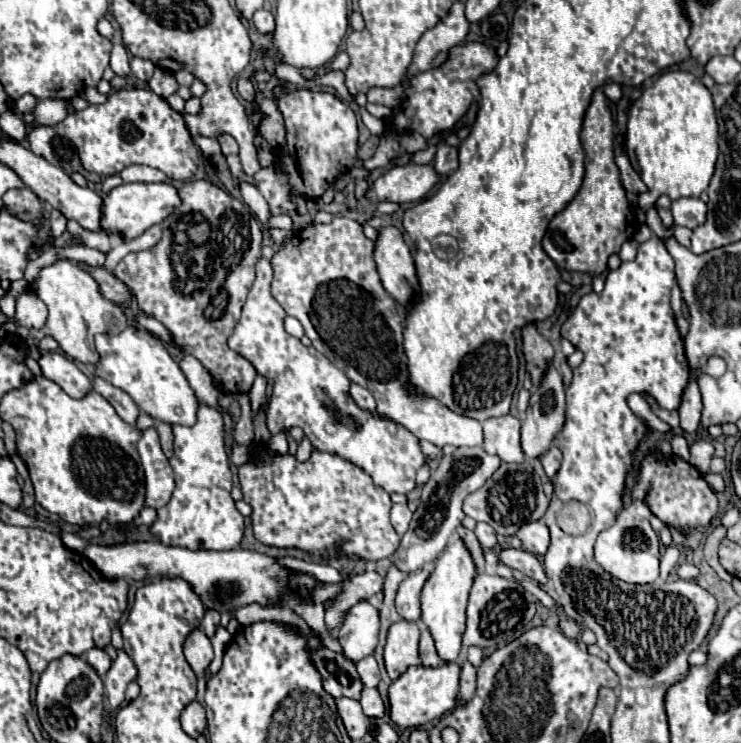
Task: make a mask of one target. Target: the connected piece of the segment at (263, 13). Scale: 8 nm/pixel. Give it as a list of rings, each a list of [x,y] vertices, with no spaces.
[[[264,8],[256,10],[254,16],[252,16],[252,22],[254,22],[254,26],[256,26],[256,30],[258,30],[260,34],[270,34],[270,32],[274,32],[274,16],[272,16],[270,10],[264,10]]]

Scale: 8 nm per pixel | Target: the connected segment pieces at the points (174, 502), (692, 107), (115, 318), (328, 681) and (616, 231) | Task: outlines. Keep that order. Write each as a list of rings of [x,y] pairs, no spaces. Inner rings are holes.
[[[200,404],[198,422],[194,426],[174,426],[174,454],[170,458],[170,466],[176,474],[176,490],[166,506],[158,510],[158,520],[152,524],[152,534],[160,538],[168,546],[180,546],[188,550],[234,550],[238,548],[244,534],[244,516],[238,512],[230,488],[232,488],[232,472],[228,454],[224,448],[224,422],[222,414],[210,406]]]
[[[682,70],[664,72],[660,78],[654,80],[654,84],[646,86],[642,90],[642,98],[638,98],[630,106],[628,126],[626,126],[626,148],[628,152],[636,154],[640,178],[648,188],[646,192],[638,194],[639,223],[645,223],[641,221],[641,215],[643,217],[648,208],[654,206],[662,194],[666,194],[670,200],[698,198],[708,188],[710,178],[714,174],[714,164],[718,158],[718,124],[716,124],[716,112],[714,112],[714,104],[712,104],[712,96],[708,88],[690,72],[682,72]]]
[[[58,260],[56,264],[44,268],[36,280],[36,294],[38,298],[48,306],[48,322],[42,330],[33,332],[33,329],[27,329],[17,326],[16,334],[27,344],[28,347],[37,345],[44,336],[52,336],[60,348],[70,356],[72,360],[84,362],[84,364],[98,364],[98,352],[94,348],[94,336],[96,334],[120,334],[128,326],[128,318],[124,310],[108,300],[98,292],[96,280],[82,272],[74,262],[70,260]]]
[[[310,638],[310,650],[314,652],[314,662],[324,680],[324,690],[332,698],[354,698],[360,700],[362,680],[356,672],[356,666],[342,654],[336,654],[320,644],[318,638]]]
[[[602,90],[594,92],[592,104],[586,110],[580,140],[586,152],[586,174],[582,188],[578,190],[574,200],[550,220],[542,248],[558,268],[564,268],[568,272],[602,274],[608,270],[608,256],[620,250],[620,244],[628,240],[628,228],[634,224],[626,192],[614,164],[614,120]]]

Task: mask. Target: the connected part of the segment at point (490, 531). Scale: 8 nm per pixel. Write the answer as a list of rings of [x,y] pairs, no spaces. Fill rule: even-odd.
[[[478,522],[478,526],[476,526],[474,532],[476,532],[476,536],[478,536],[482,548],[494,548],[494,546],[498,544],[498,540],[496,540],[496,532],[494,532],[494,528],[492,528],[490,524],[486,524],[486,522]]]

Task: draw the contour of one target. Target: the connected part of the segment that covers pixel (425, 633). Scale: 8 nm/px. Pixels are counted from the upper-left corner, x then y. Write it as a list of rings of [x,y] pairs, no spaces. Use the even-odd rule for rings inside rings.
[[[418,620],[418,626],[422,630],[422,636],[420,636],[420,658],[422,658],[422,664],[424,666],[438,666],[438,664],[442,664],[444,660],[438,656],[438,652],[434,648],[434,640],[430,636],[430,630],[426,628],[426,624],[422,620]]]

